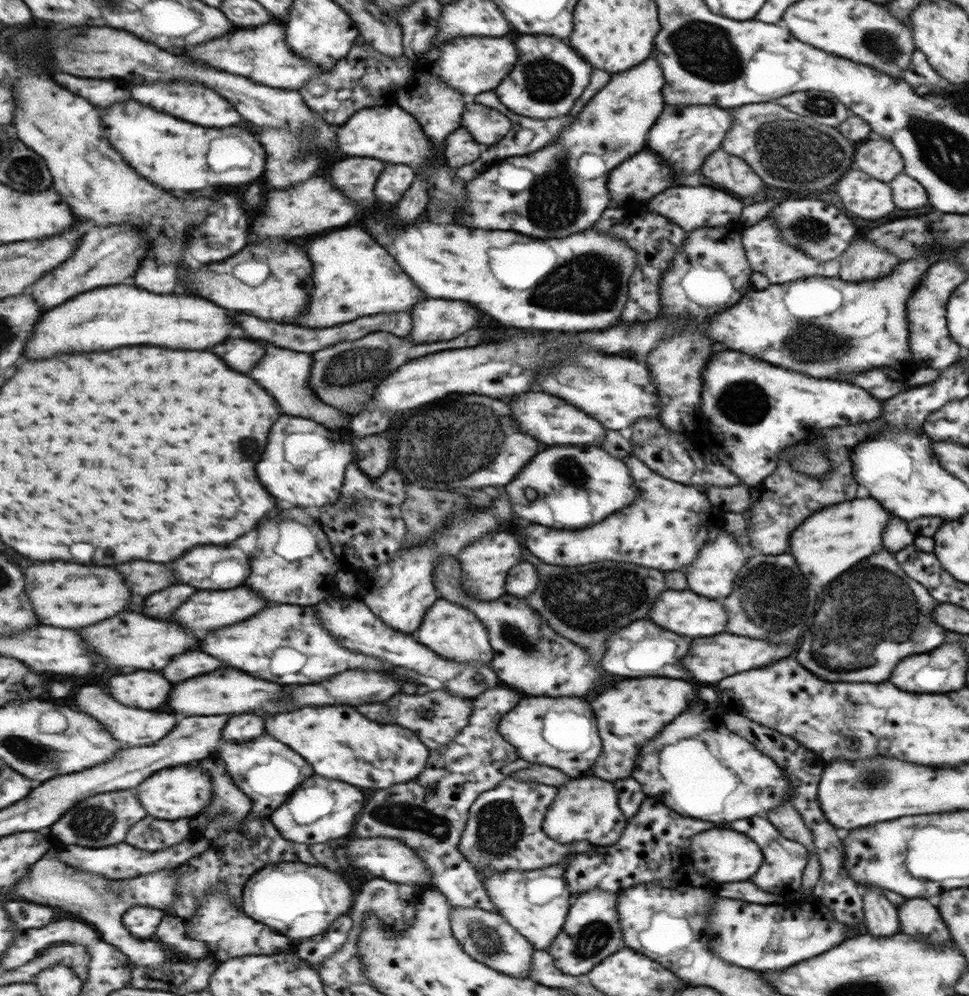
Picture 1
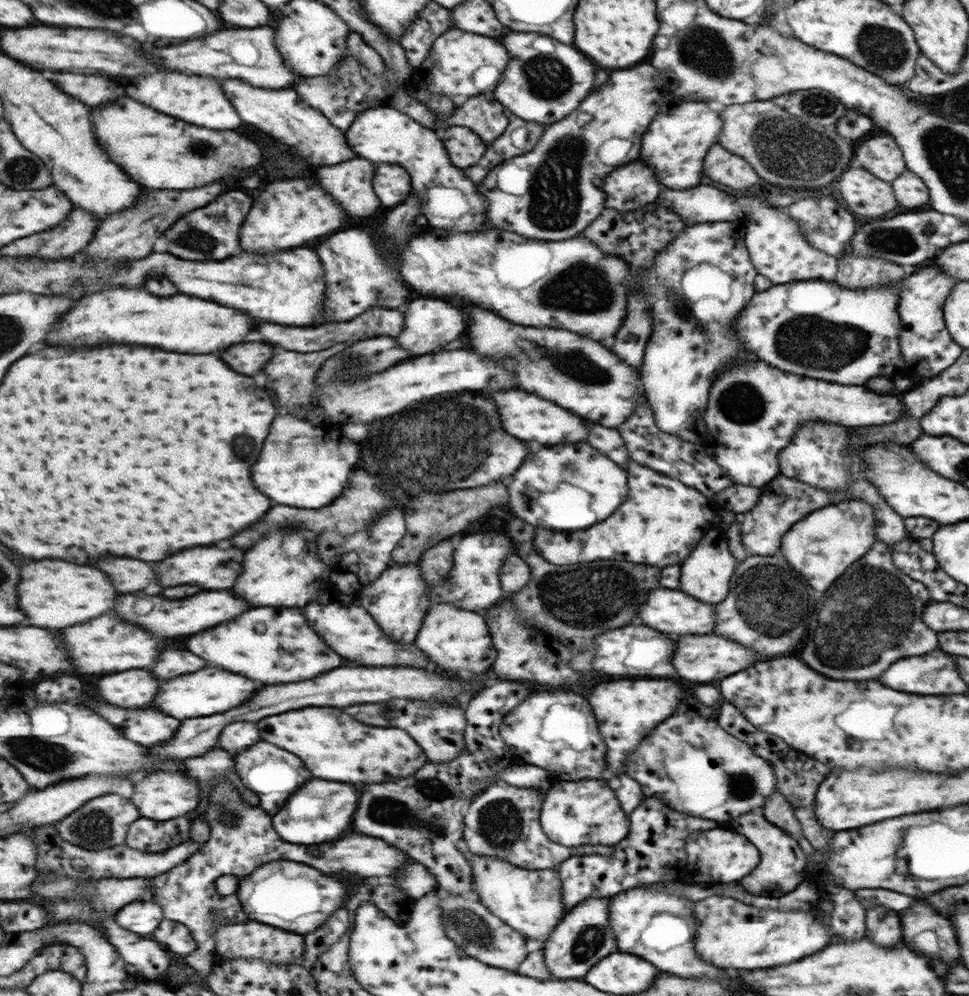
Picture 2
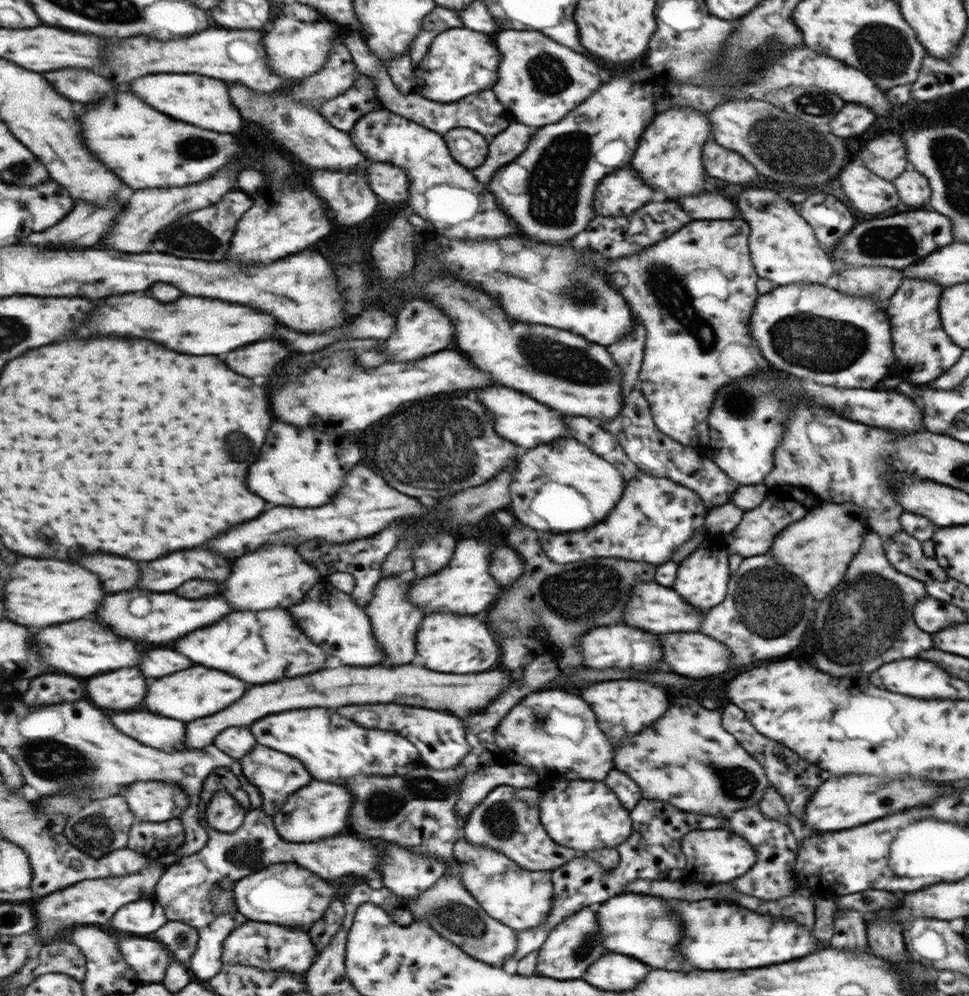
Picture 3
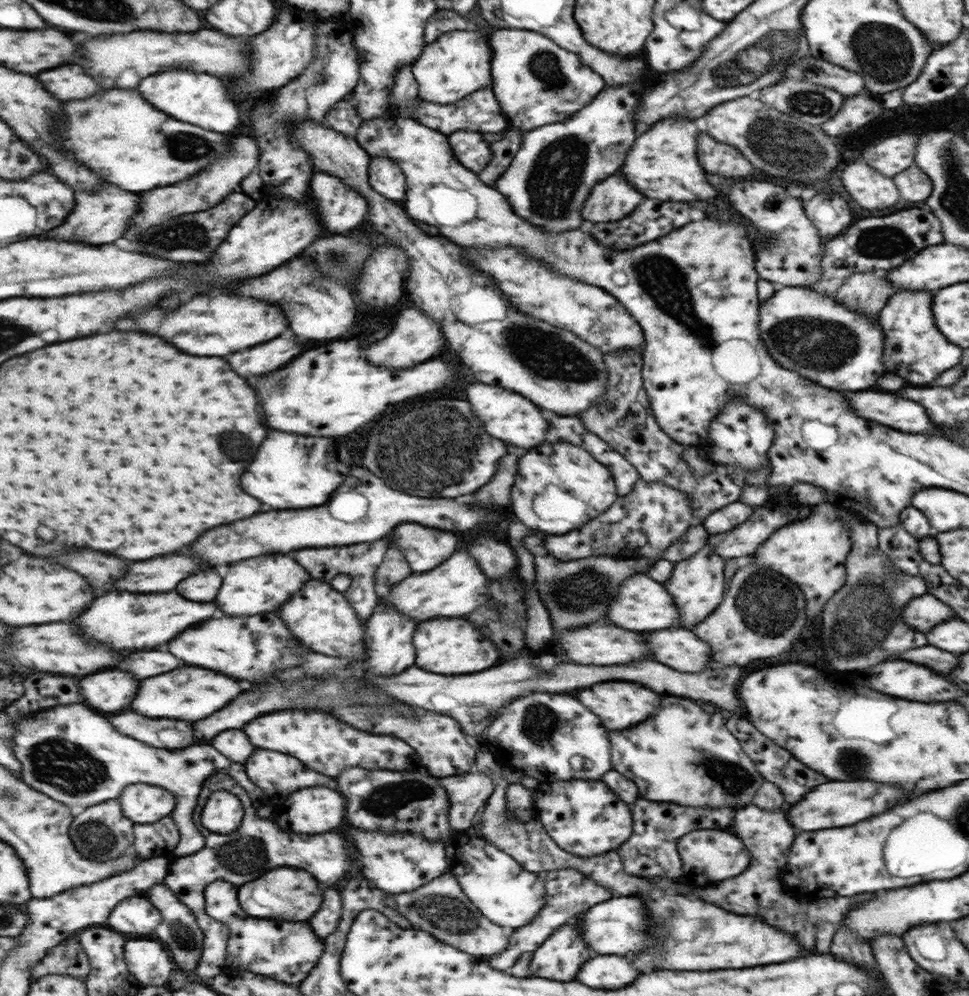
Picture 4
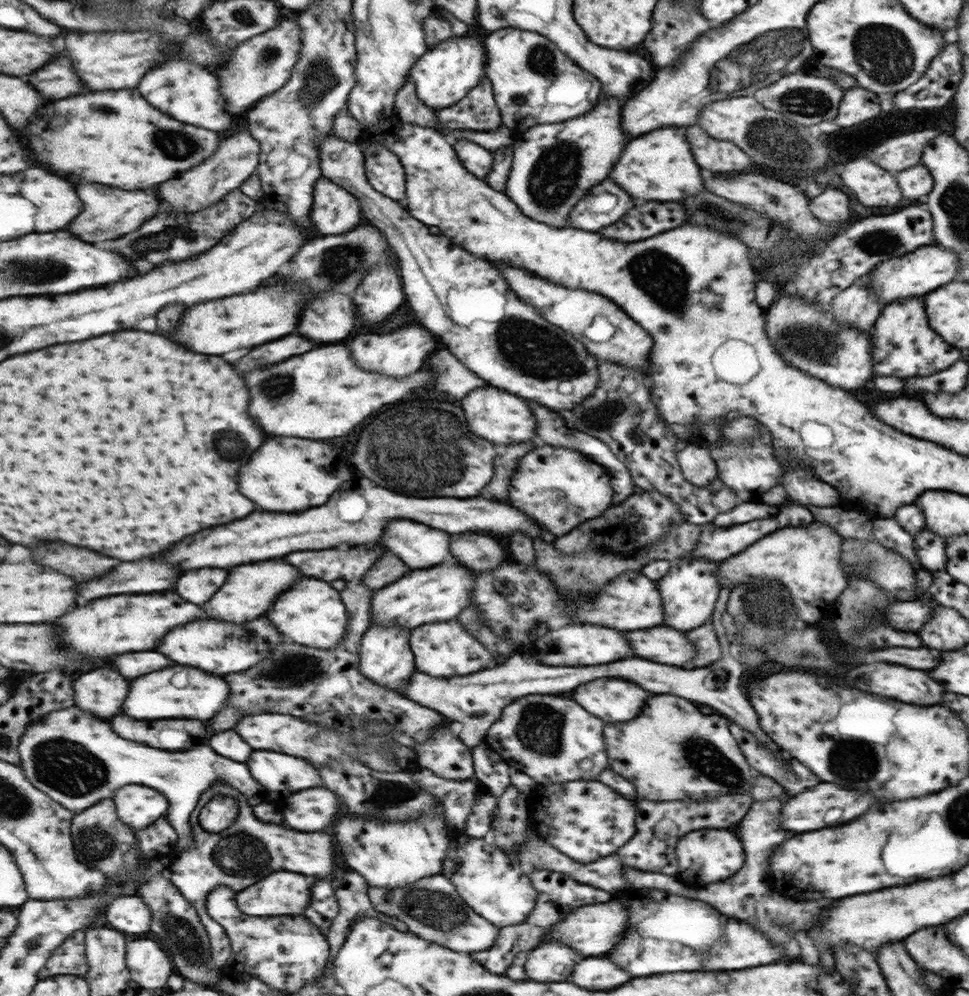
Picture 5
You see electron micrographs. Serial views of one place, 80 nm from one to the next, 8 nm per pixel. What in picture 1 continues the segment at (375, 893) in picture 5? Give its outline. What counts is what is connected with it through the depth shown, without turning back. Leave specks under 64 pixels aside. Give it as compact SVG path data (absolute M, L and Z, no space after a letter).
M452 906L452 928L459 944L475 960L499 972L507 972L506 975L530 979L530 964L535 948L502 914L482 908Z

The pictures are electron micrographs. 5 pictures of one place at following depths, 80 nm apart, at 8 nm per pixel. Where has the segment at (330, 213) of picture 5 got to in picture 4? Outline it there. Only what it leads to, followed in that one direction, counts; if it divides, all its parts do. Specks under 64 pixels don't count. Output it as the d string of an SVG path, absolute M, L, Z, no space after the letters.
M315 172L311 181L312 196L329 232L347 232L359 226L370 214L370 201L345 180L329 173Z

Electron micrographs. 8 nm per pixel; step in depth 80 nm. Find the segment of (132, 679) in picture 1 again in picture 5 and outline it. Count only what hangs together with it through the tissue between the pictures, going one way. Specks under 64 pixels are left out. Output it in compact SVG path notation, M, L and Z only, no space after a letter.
M115 670L87 672L73 682L75 706L99 718L111 718L121 712L129 696L129 680Z

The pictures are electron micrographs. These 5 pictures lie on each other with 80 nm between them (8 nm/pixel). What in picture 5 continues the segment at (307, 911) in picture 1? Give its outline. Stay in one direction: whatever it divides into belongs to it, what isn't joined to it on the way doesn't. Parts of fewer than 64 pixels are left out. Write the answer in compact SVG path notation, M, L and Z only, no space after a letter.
M275 872L273 876L267 876L267 880L261 880L235 894L238 910L251 916L283 916L305 915L304 912L312 903L311 884L315 878L309 875L297 874L297 872Z

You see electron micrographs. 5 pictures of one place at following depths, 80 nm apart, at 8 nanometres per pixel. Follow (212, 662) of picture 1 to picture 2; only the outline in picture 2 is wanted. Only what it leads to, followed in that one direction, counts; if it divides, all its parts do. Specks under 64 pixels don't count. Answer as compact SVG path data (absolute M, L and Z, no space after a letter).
M167 650L163 652L163 660L159 660L159 664L155 664L153 672L159 678L175 678L179 674L187 674L193 670L201 670L205 668L207 662L203 658L197 658L193 654L189 654L187 650Z

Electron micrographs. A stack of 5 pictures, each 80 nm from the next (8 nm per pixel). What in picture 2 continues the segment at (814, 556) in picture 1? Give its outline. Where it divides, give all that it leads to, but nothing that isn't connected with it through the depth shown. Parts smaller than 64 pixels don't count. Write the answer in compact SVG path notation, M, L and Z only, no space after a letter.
M847 499L835 505L827 505L810 512L807 520L803 518L798 521L799 524L795 524L791 532L787 532L787 540L783 540L783 552L777 552L777 554L784 558L786 564L801 574L801 577L805 579L805 584L813 592L825 592L835 578L841 578L841 574L851 563L866 554L876 538L877 519L875 519L874 509L861 500Z

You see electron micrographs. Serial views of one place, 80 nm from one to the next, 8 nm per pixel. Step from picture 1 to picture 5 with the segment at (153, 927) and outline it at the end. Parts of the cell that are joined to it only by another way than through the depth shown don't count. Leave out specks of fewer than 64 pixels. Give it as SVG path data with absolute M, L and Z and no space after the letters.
M138 895L124 896L112 900L105 912L105 924L127 934L143 934L151 930L153 913L150 905Z

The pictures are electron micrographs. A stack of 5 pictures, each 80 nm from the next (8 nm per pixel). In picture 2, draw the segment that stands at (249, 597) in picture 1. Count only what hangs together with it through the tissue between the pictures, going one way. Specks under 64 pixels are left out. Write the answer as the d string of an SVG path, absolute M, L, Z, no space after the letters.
M201 592L197 596L185 598L185 600L165 600L161 596L151 596L153 602L153 610L151 612L133 612L133 605L140 598L134 597L133 594L123 594L115 599L115 614L127 618L131 624L139 624L143 628L151 628L151 632L155 632L157 636L163 638L175 638L175 636L183 636L183 634L197 634L203 630L209 630L213 626L219 626L221 622L233 620L237 618L237 612L243 614L245 610L249 610L249 604L233 594L233 592Z

